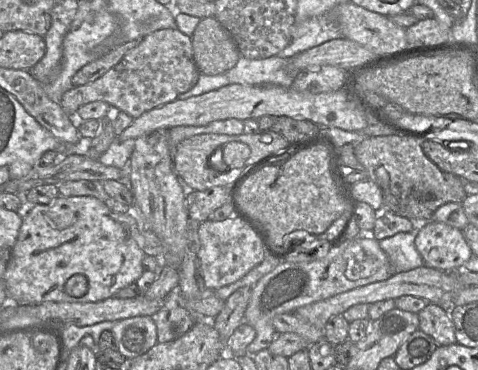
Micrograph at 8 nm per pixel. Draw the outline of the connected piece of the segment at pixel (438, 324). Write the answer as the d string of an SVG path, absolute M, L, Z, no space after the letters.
M429 303L418 313L419 329L431 336L439 346L456 343L455 327L448 309Z

